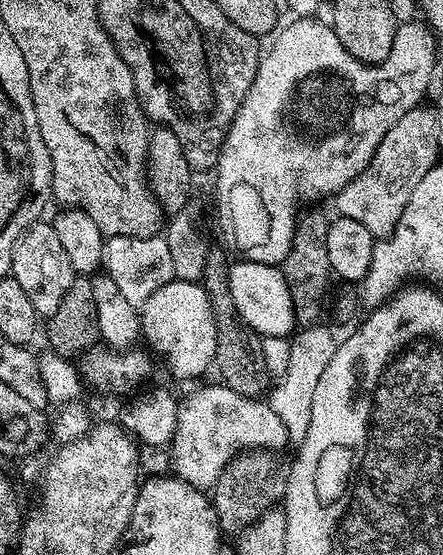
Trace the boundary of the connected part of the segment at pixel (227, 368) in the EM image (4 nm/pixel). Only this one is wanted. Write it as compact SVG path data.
M217 251L210 252L205 263L203 278L205 293L209 296L210 307L213 309L215 331L215 353L212 364L217 367L220 384L231 387L243 397L257 399L270 388L271 376L264 367L262 338L241 322L235 311L235 303L231 303L229 278L227 276L227 260Z

